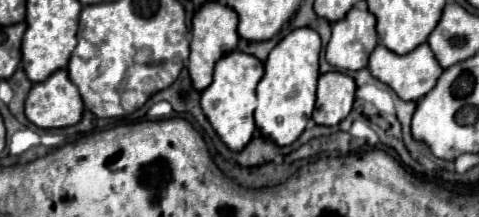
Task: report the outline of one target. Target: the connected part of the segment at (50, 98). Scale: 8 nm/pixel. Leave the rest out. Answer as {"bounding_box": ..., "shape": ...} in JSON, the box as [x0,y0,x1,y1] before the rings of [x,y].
{"bounding_box":[26,69,84,129],"shape":[[[66,69],[52,73],[46,81],[32,85],[28,93],[26,119],[40,129],[62,129],[76,125],[84,105],[76,85],[68,79]]]}

